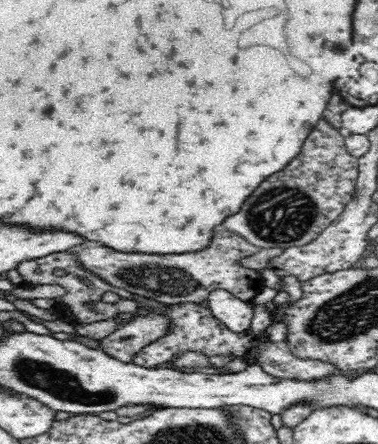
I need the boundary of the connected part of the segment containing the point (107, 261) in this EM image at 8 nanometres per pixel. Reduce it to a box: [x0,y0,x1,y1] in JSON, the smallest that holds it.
[75,231,265,304]

